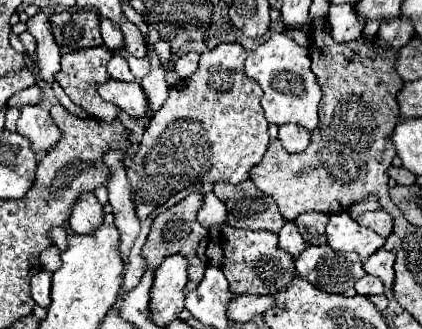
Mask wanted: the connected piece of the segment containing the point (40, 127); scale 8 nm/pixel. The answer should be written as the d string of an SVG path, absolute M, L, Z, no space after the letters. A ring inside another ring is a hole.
M41 106L21 108L17 132L31 140L31 148L33 152L37 152L37 156L45 156L53 148L53 144L61 138L61 132L53 124L49 112L45 112Z

